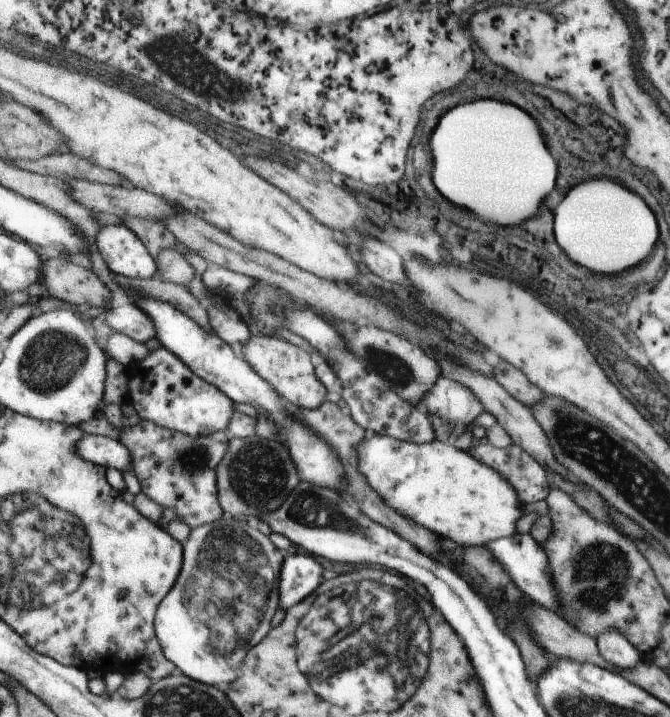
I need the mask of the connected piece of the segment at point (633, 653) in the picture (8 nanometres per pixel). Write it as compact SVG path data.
M618 630L602 632L596 638L596 642L600 656L606 662L610 662L614 668L628 670L628 668L634 668L638 664L640 654L637 647L632 646L622 632L618 632Z

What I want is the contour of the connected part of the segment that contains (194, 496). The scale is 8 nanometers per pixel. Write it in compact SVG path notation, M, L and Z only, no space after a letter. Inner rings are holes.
M141 419L137 425L126 427L120 439L130 448L135 474L152 500L165 508L176 508L179 518L193 529L218 522L227 515L220 498L218 466L229 454L233 439L229 432L195 437Z

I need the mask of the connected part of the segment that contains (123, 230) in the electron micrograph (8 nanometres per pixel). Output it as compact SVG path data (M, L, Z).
M124 223L104 226L98 236L98 248L117 274L140 280L159 275L156 256Z

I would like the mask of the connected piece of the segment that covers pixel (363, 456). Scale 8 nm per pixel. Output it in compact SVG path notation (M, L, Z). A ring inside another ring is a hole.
M377 435L360 440L356 454L358 470L387 506L441 539L476 547L518 533L518 520L524 510L516 490L494 468L466 451L438 439L418 444Z

